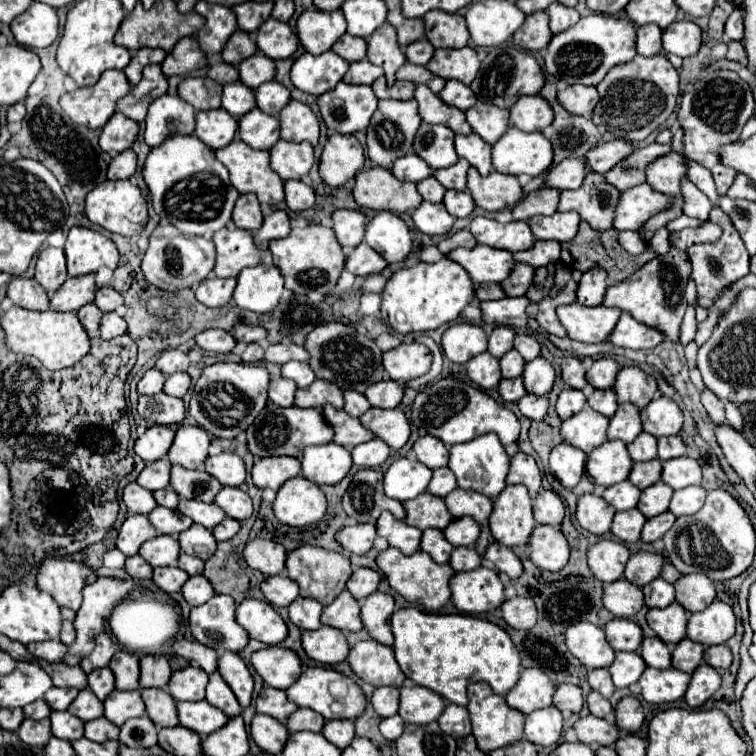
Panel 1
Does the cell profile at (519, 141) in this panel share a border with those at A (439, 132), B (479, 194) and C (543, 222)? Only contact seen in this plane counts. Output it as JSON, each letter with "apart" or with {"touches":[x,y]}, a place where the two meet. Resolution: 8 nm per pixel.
{"A":"apart","B":{"touches":[505,173]},"C":"apart"}

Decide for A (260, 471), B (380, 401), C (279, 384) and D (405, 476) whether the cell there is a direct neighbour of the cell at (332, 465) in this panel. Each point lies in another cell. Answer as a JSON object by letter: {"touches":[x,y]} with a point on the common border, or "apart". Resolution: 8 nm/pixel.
{"A":{"touches":[300,467]},"B":"apart","C":"apart","D":"apart"}

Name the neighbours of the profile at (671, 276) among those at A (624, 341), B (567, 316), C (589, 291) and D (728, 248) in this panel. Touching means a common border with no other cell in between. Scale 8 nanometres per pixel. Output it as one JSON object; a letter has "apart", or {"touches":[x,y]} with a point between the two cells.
{"A":{"touches":[644,324]},"B":{"touches":[612,306]},"C":{"touches":[604,293]},"D":{"touches":[689,261]}}

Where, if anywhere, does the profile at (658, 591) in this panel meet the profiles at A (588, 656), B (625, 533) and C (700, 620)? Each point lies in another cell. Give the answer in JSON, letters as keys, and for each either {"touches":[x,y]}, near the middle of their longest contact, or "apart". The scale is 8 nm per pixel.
{"A":"apart","B":"apart","C":"apart"}

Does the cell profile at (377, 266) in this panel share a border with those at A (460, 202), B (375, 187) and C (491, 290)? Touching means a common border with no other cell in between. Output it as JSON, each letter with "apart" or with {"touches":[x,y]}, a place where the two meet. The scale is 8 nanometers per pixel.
{"A":"apart","B":"apart","C":"apart"}

